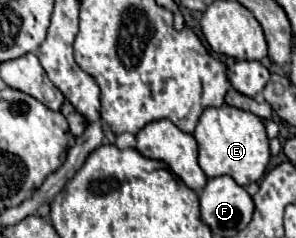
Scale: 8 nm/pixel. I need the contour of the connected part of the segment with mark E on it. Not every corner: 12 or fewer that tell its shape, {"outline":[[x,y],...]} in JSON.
{"outline":[[230,105],[192,135],[206,177],[256,183],[268,167],[264,123]]}

